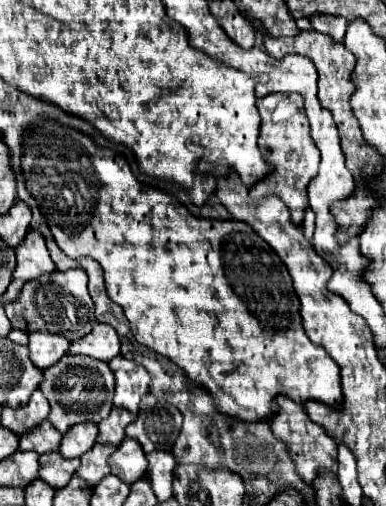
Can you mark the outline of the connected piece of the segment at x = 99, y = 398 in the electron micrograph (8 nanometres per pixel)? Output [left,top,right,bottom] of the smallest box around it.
[39,354,115,432]

